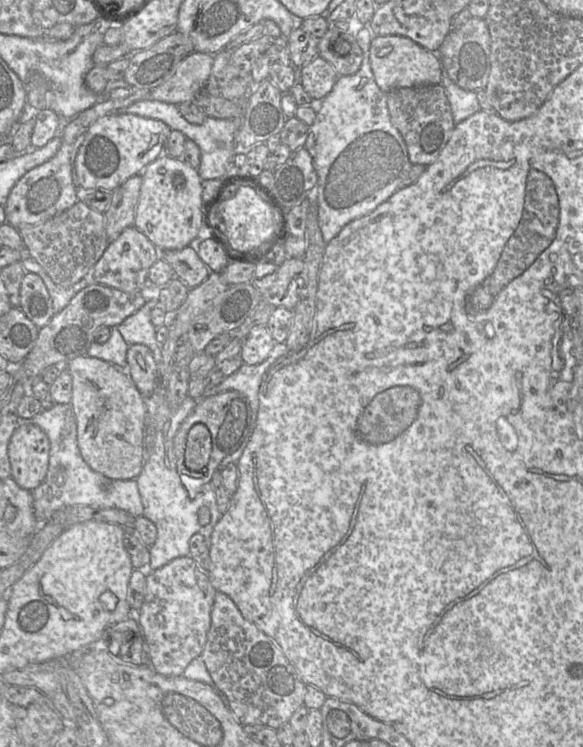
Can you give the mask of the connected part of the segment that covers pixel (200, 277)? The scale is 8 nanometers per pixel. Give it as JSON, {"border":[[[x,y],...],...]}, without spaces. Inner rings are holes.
{"border":[[[196,244],[180,250],[159,249],[159,259],[167,262],[173,268],[175,277],[183,281],[189,289],[199,286],[211,273],[199,257]]]}

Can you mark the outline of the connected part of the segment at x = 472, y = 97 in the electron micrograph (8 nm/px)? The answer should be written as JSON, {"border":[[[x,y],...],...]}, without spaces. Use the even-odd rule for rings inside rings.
{"border":[[[442,67],[441,85],[445,89],[448,97],[452,117],[455,125],[464,119],[478,112],[481,107],[475,91],[465,90],[456,85],[448,76],[446,70]]]}

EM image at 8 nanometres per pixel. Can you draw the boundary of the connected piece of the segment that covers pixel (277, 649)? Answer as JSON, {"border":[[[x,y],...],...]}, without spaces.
{"border":[[[222,591],[215,592],[210,628],[201,657],[214,683],[228,698],[229,708],[241,725],[250,724],[277,729],[289,722],[293,713],[304,705],[306,684],[300,679],[282,648],[246,619],[236,603]]]}

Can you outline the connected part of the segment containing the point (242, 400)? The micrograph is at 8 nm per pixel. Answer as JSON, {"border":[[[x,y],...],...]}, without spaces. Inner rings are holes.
{"border":[[[230,390],[215,396],[195,400],[197,400],[195,408],[182,422],[174,437],[174,454],[177,470],[180,475],[204,477],[203,472],[191,471],[185,464],[188,433],[195,424],[205,425],[211,434],[212,450],[206,469],[212,468],[214,470],[213,474],[218,469],[221,461],[234,453],[249,438],[255,427],[252,425],[252,413],[249,401],[241,392]]]}

